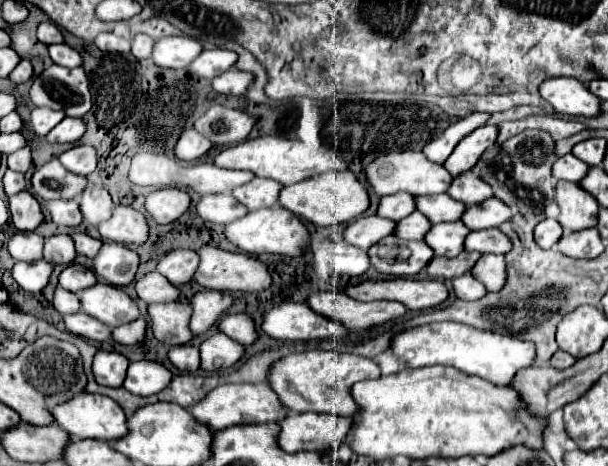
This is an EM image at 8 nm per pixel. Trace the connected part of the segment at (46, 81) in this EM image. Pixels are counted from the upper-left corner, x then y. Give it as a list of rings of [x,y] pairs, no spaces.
[[[49,65],[43,69],[41,75],[33,77],[31,85],[31,101],[35,107],[49,107],[49,109],[61,109],[69,117],[83,117],[91,109],[91,91],[89,91],[89,81],[85,77],[83,67],[67,69],[61,65]]]

